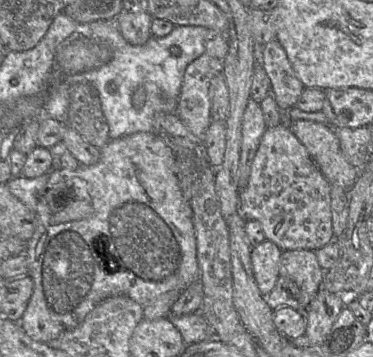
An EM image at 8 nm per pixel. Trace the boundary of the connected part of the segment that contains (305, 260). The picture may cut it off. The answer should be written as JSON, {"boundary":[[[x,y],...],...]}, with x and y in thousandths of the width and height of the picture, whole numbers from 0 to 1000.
{"boundary":[[[775,700],[759,703],[751,720],[751,773],[783,782],[804,812],[804,857],[820,863],[853,821],[871,759],[858,748],[842,703]]]}

